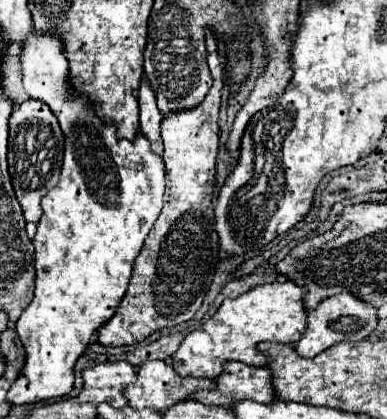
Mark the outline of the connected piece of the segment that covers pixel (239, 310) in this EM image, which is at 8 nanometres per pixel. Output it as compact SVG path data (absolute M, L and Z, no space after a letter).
M293 281L269 283L243 293L237 299L227 299L219 311L205 323L203 329L197 329L185 337L181 347L171 359L173 369L181 377L219 377L227 361L241 361L245 365L265 367L269 357L257 349L261 341L275 341L293 345L297 343L307 327L307 311L303 307L305 291Z

